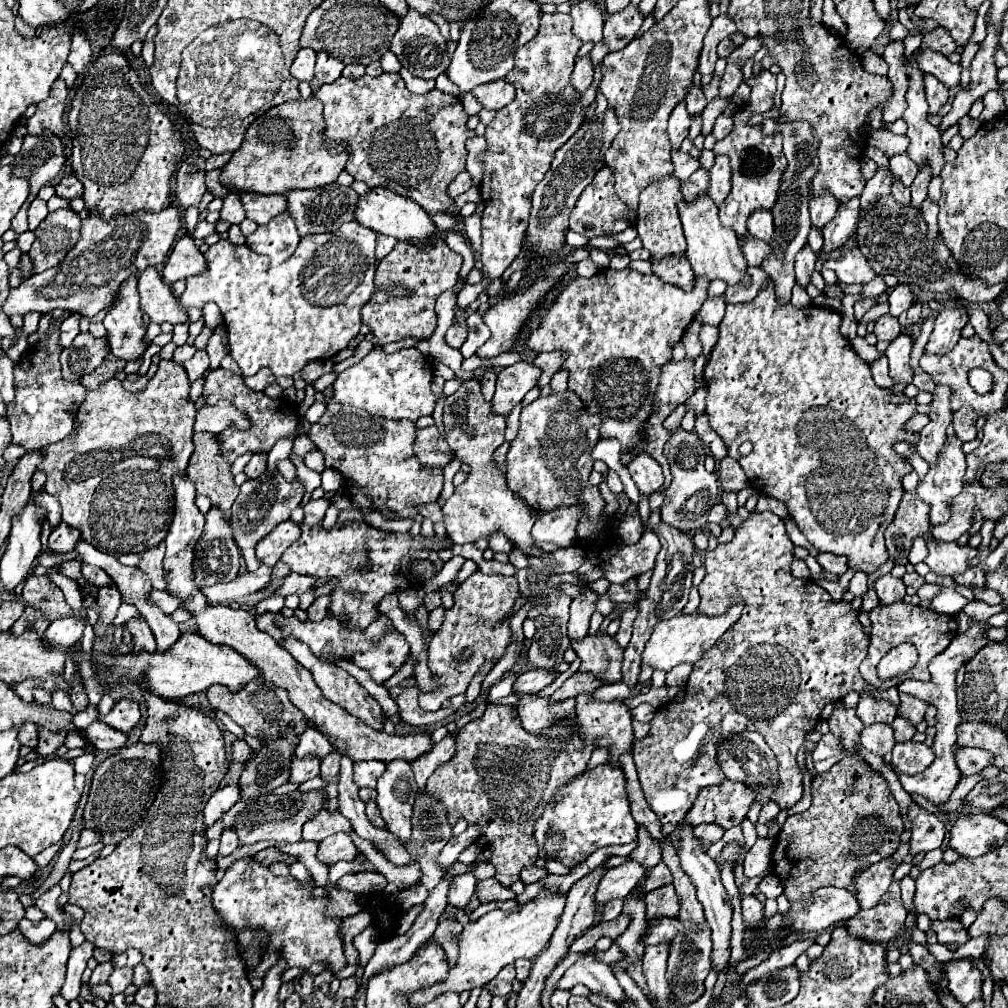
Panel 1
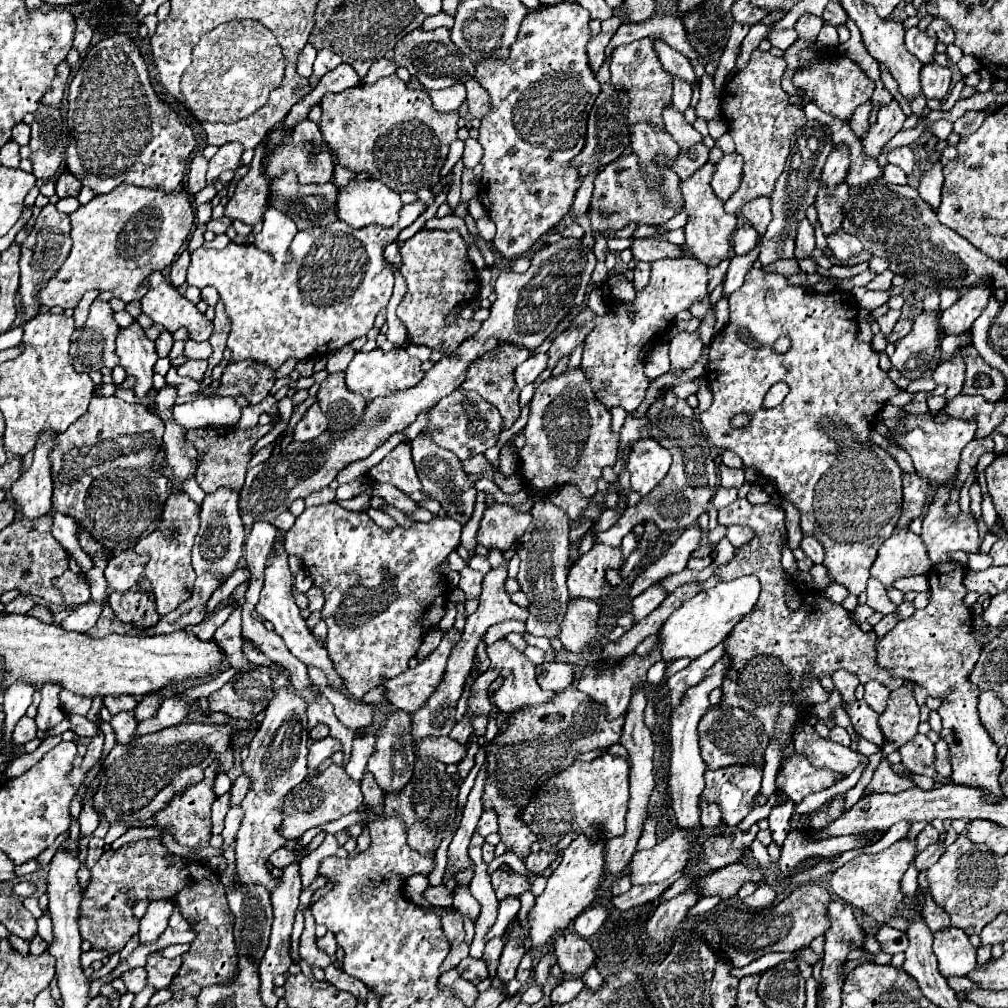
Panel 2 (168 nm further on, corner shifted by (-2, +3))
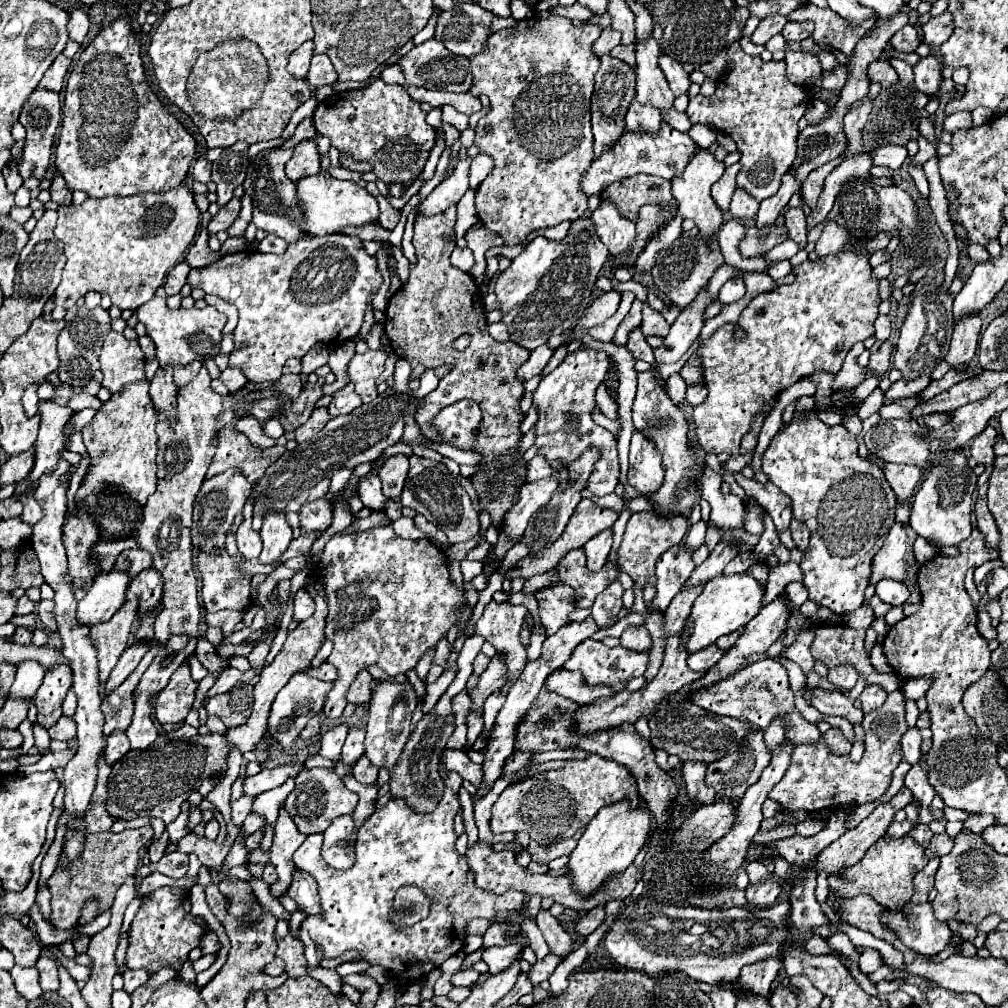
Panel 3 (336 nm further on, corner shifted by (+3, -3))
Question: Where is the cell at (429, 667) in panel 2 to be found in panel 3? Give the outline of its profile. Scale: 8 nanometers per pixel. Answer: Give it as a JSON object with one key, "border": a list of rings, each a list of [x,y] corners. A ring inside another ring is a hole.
{"border":[[[362,670],[356,680],[350,684],[348,692],[346,692],[346,702],[352,702],[352,704],[368,704],[368,698],[370,698],[370,682],[372,682],[372,676],[368,674],[368,670]]]}

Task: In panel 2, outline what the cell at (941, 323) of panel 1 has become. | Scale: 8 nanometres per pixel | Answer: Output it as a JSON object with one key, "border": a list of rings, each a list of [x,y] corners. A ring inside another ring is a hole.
{"border":[[[979,284],[969,288],[969,292],[961,292],[961,298],[939,316],[939,326],[945,336],[961,334],[971,330],[971,324],[985,310],[993,290],[989,284]]]}

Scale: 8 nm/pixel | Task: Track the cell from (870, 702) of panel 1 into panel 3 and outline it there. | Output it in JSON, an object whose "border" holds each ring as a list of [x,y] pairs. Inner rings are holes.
{"border":[[[868,684],[864,690],[862,690],[862,694],[860,694],[860,702],[862,702],[862,710],[864,712],[872,712],[872,710],[876,710],[876,708],[880,708],[882,704],[884,704],[884,700],[886,700],[886,690],[882,688],[882,686],[874,686],[874,684]]]}

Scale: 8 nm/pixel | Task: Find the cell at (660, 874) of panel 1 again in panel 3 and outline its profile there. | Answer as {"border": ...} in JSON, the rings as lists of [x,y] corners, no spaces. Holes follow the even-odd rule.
{"border":[[[598,906],[590,912],[586,912],[574,926],[574,932],[580,936],[580,938],[586,938],[588,934],[592,934],[600,924],[604,922],[604,906]]]}

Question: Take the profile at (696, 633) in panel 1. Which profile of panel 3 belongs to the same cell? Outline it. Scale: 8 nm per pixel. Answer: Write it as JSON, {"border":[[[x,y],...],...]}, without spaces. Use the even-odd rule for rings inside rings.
{"border":[[[718,574],[716,578],[712,578],[712,582],[706,582],[702,594],[696,598],[696,602],[692,606],[690,618],[694,620],[694,630],[692,630],[692,634],[684,636],[688,652],[694,654],[694,652],[714,644],[720,636],[746,626],[760,612],[764,592],[766,592],[766,584],[760,584],[750,574],[730,574],[730,576]]]}

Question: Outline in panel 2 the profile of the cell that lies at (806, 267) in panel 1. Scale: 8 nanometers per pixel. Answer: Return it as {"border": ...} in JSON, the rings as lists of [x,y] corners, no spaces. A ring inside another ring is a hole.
{"border":[[[803,220],[797,228],[797,240],[795,240],[795,258],[803,260],[803,258],[811,258],[815,250],[815,236],[813,236],[813,226]]]}

